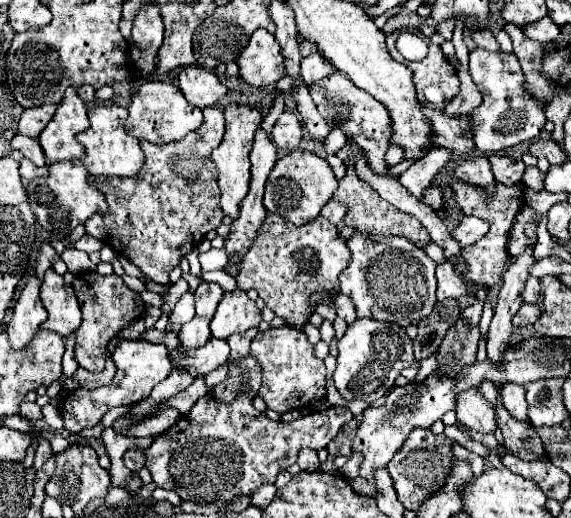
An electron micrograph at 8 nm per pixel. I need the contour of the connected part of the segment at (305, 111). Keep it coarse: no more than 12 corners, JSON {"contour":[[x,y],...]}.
{"contour":[[304,82],[292,90],[304,128],[314,140],[324,140],[328,122],[312,104]]}

